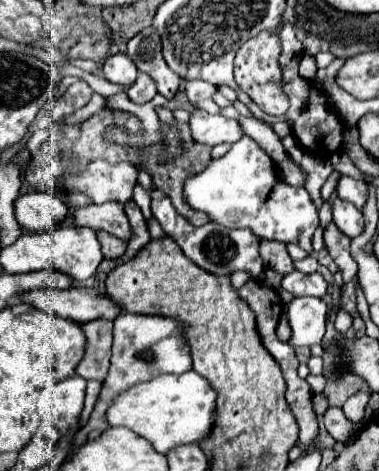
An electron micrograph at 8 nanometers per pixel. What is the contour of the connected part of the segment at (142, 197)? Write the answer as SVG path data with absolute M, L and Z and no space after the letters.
M136 185L134 189L134 201L140 207L144 217L148 219L148 217L152 217L152 212L150 209L151 204L151 194L147 193L145 188L140 185Z

